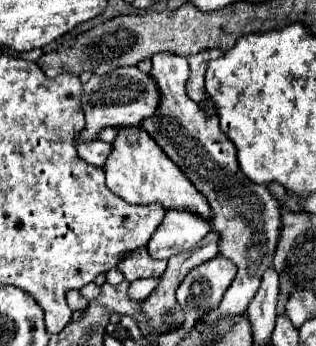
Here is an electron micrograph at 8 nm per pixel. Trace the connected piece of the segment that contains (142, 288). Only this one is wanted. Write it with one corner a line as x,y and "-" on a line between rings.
144,278
140,282
132,282
130,290
128,290
128,298
132,298
132,300
148,298
156,290
158,282
160,282
160,278

